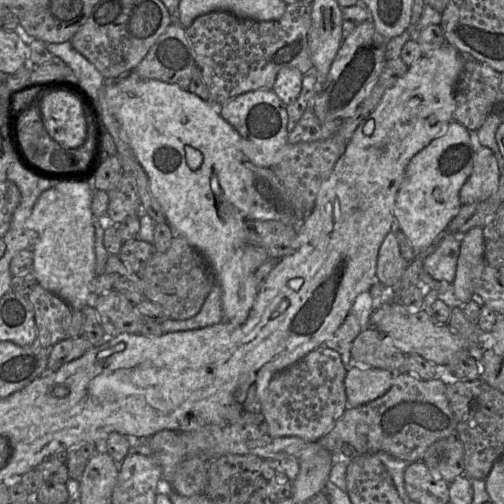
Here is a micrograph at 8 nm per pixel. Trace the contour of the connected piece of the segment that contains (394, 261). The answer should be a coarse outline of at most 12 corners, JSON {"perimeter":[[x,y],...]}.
{"perimeter":[[396,232],[378,252],[376,281],[395,287],[408,263]]}

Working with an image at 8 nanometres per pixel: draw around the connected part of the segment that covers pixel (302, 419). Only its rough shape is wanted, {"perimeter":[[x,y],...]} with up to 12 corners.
{"perimeter":[[324,345],[276,374],[272,437],[323,437],[347,409],[347,368]]}

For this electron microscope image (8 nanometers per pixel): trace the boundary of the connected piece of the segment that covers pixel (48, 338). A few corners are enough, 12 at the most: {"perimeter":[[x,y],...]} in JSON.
{"perimeter":[[38,284],[27,295],[37,344],[67,338],[73,309]]}

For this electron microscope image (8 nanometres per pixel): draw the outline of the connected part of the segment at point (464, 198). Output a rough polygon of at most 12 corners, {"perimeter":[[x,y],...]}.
{"perimeter":[[480,146],[460,189],[462,205],[481,202],[498,188],[493,152]]}

